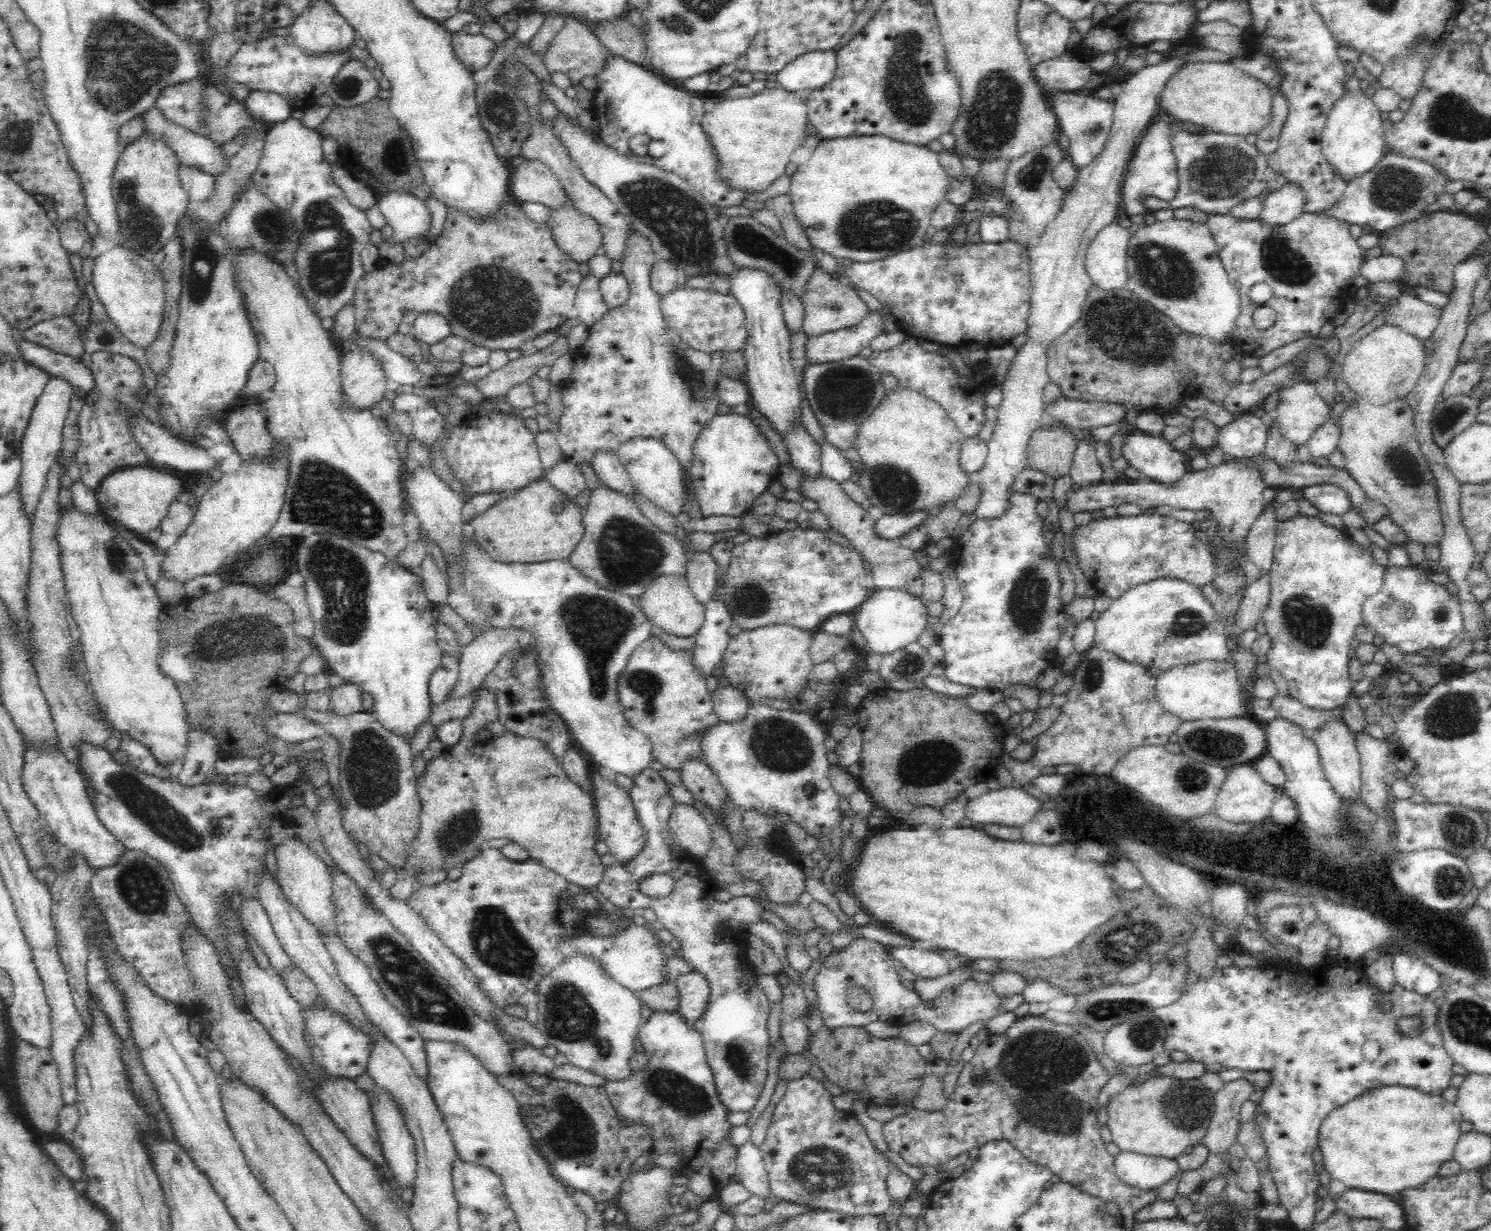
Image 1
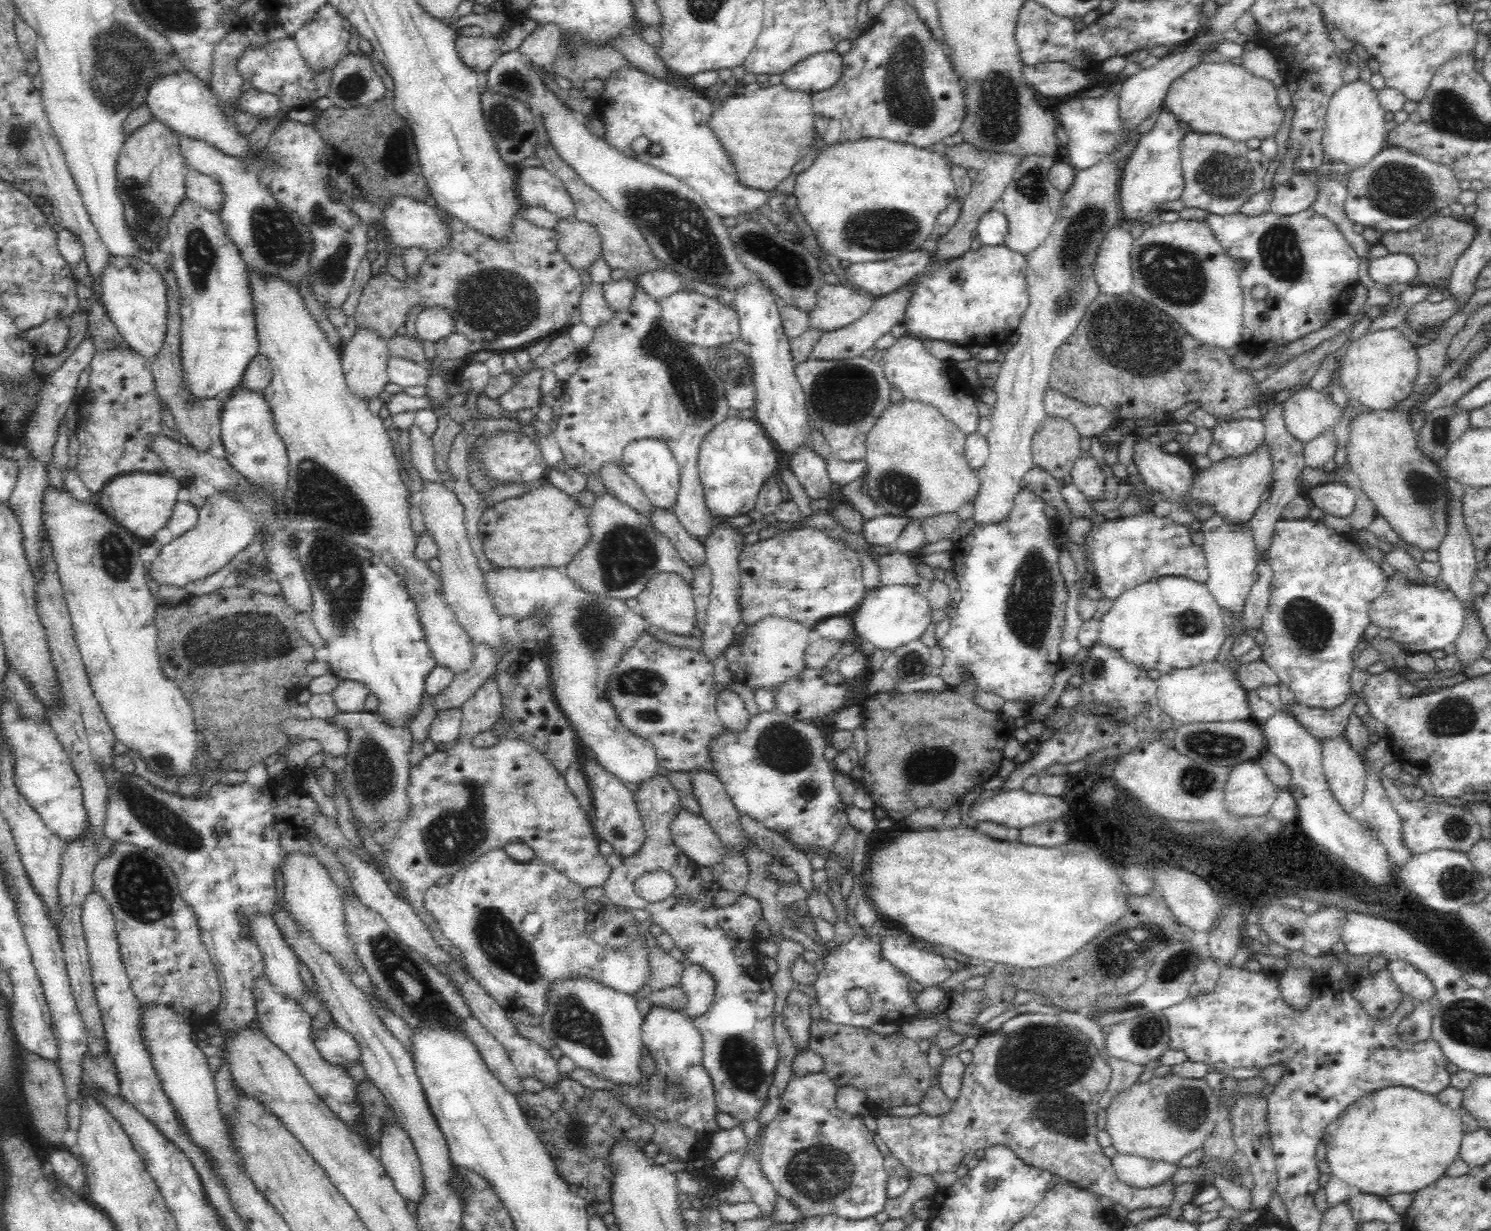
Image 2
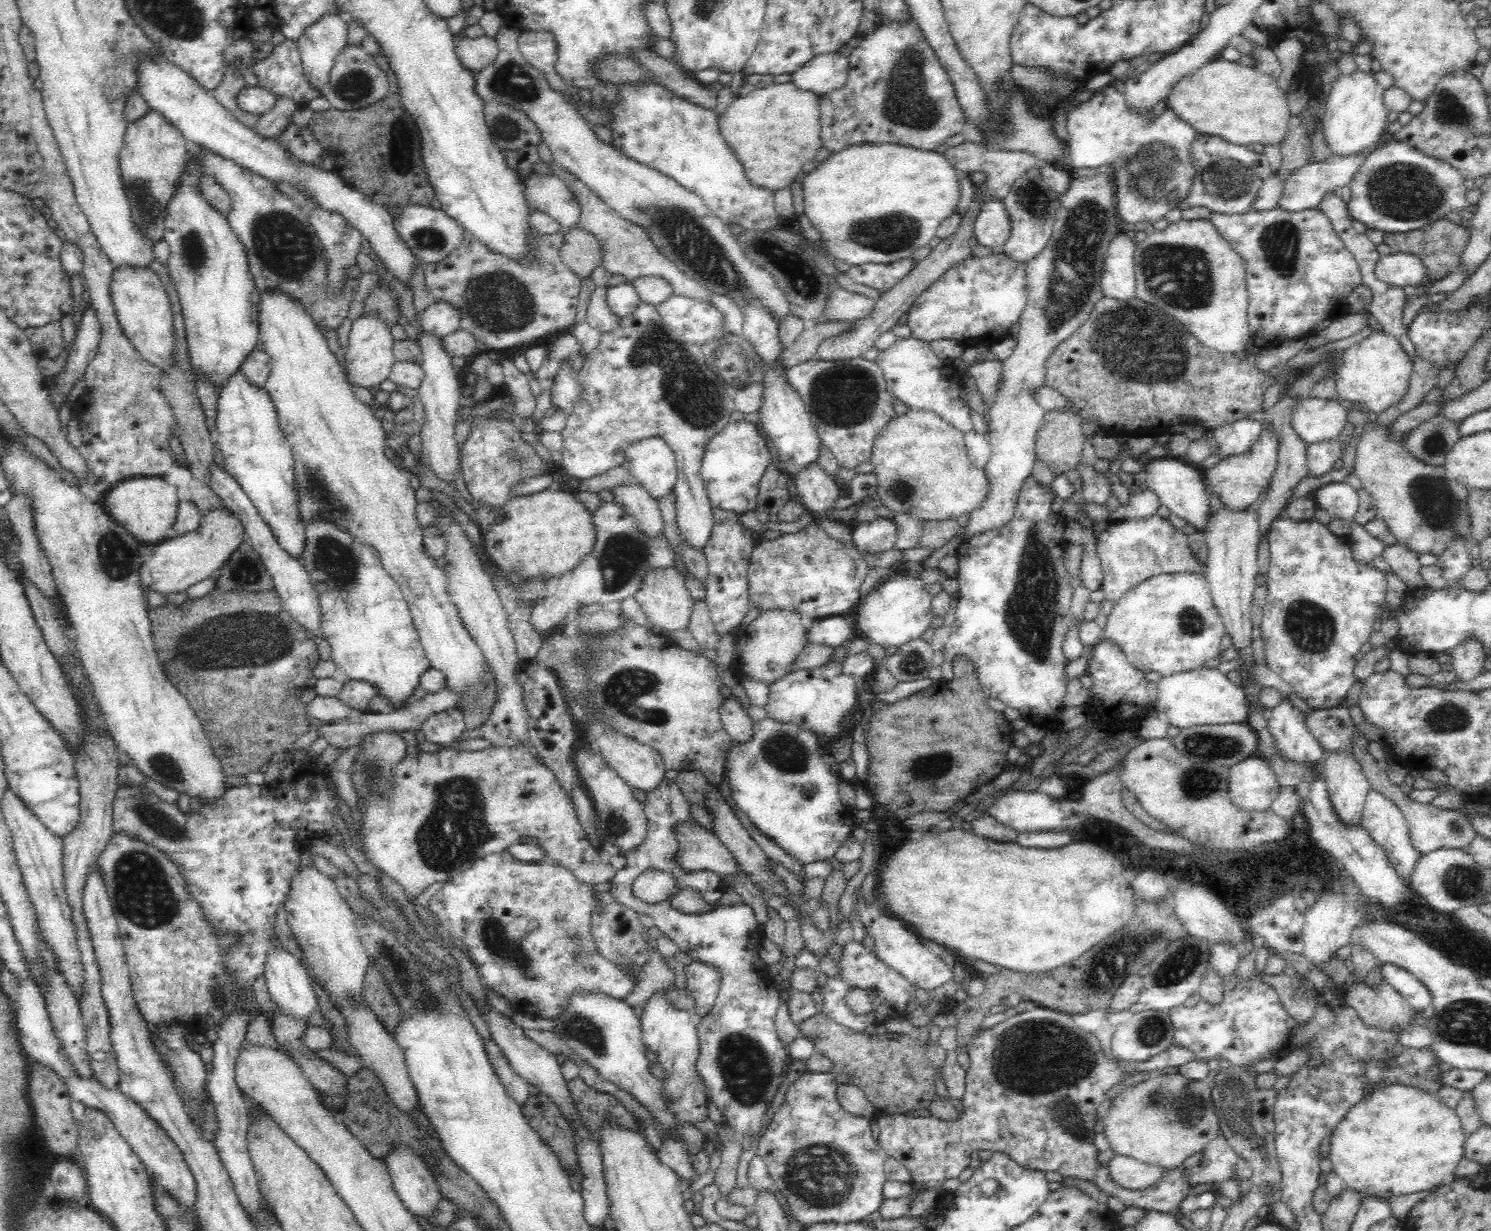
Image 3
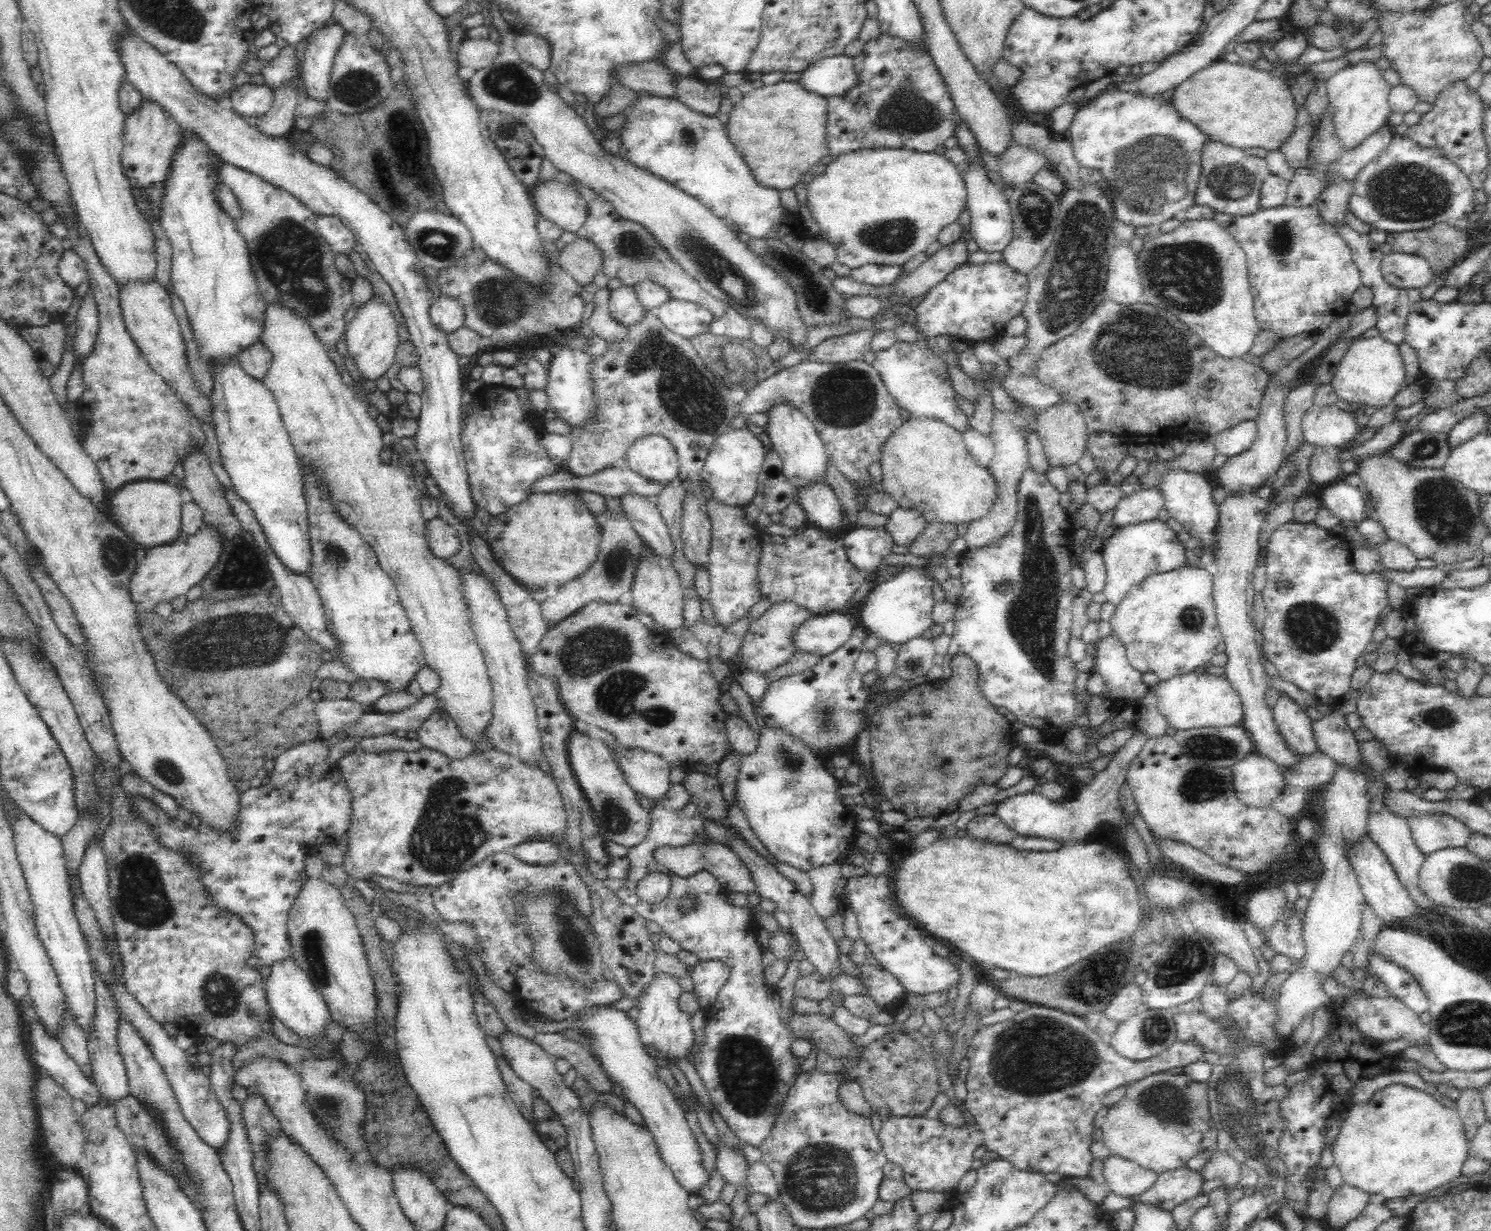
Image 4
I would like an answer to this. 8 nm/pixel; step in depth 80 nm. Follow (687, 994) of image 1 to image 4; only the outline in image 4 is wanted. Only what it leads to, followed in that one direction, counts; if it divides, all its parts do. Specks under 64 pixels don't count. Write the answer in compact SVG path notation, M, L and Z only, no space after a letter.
M718 960L701 961L691 969L694 993L701 1008L707 1010L716 1002L717 993L726 984L732 969L730 965Z

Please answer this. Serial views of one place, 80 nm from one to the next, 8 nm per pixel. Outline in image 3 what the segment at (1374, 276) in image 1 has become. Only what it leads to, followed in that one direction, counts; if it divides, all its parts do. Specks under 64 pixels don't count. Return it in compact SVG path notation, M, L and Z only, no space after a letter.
M1410 253L1381 256L1375 266L1376 276L1388 285L1404 288L1429 284L1421 258Z

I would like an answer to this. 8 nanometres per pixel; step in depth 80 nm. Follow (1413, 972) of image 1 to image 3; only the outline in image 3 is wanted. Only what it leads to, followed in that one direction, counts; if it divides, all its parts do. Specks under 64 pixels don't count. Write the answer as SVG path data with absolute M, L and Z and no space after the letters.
M1389 963L1381 964L1383 980L1390 983L1408 1002L1411 1007L1418 1012L1422 1012L1431 1005L1430 991L1424 983L1408 973L1408 970L1400 969Z

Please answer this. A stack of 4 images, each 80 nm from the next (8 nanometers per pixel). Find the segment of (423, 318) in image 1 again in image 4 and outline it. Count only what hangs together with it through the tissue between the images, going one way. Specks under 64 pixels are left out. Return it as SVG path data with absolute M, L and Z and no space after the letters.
M436 294L429 308L429 315L432 322L446 334L464 326L463 304L447 294Z

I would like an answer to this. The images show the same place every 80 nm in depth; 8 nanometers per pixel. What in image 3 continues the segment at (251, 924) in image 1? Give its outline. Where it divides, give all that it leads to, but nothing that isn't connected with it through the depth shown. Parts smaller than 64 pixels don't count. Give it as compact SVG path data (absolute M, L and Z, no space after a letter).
M278 948L278 950L274 950L274 952L268 954L268 962L266 962L266 968L263 973L266 977L268 994L270 994L270 998L276 1003L276 1006L279 1007L280 1013L292 1015L298 1021L306 1023L306 1026L311 1025L308 1023L308 1020L312 1014L319 1011L319 998L314 992L312 979L306 973L301 960L296 958L294 954L286 952L283 948Z

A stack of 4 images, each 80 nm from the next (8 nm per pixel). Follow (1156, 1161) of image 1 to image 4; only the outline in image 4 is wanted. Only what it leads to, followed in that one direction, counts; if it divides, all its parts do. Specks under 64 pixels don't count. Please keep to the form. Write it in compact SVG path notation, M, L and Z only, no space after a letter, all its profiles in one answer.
M1110 1154L1103 1160L1103 1177L1109 1192L1132 1198L1146 1192L1157 1181L1158 1173Z

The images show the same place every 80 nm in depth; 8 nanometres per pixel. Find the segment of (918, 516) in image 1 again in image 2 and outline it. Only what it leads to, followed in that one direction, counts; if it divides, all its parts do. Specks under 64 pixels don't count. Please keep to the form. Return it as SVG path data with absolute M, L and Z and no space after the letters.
M886 514L866 519L862 524L864 544L870 544L870 548L894 544L908 520L910 517Z

